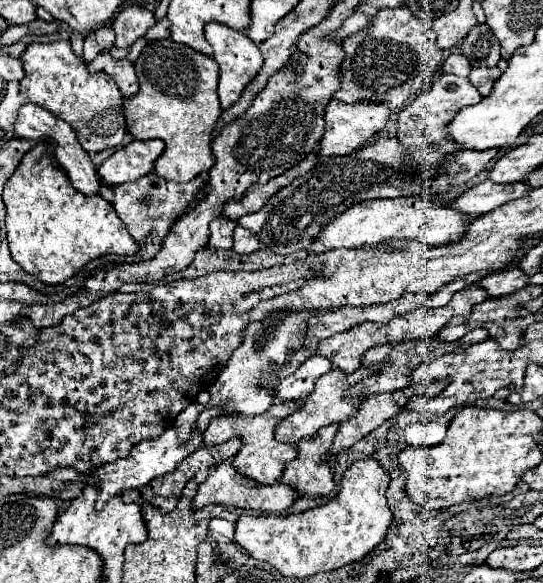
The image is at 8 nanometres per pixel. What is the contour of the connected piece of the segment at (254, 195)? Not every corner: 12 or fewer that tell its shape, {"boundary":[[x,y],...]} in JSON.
{"boundary":[[315,153],[265,185],[251,185],[245,195],[225,203],[223,215],[239,219],[259,211],[271,195],[305,175]]}

